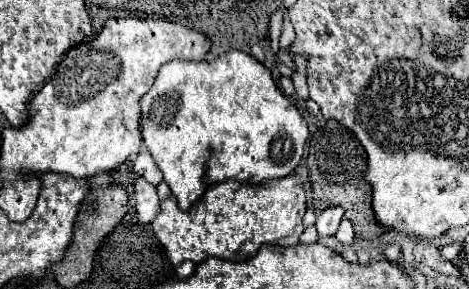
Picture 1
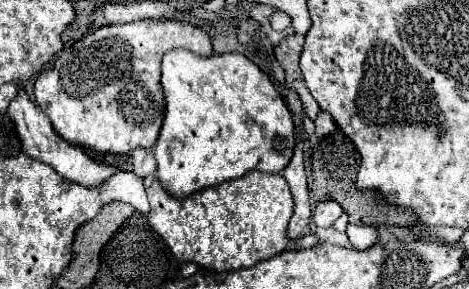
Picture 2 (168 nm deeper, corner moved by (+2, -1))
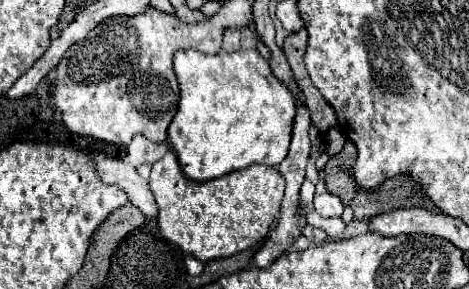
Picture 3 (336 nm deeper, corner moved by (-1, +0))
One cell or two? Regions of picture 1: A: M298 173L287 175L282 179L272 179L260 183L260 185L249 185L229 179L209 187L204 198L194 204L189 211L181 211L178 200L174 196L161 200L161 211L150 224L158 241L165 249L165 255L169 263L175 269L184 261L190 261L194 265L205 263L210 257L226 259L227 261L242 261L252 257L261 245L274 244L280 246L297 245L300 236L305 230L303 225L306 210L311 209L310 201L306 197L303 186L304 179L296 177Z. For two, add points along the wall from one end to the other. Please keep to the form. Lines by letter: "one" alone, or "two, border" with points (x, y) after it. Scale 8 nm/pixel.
A: one

